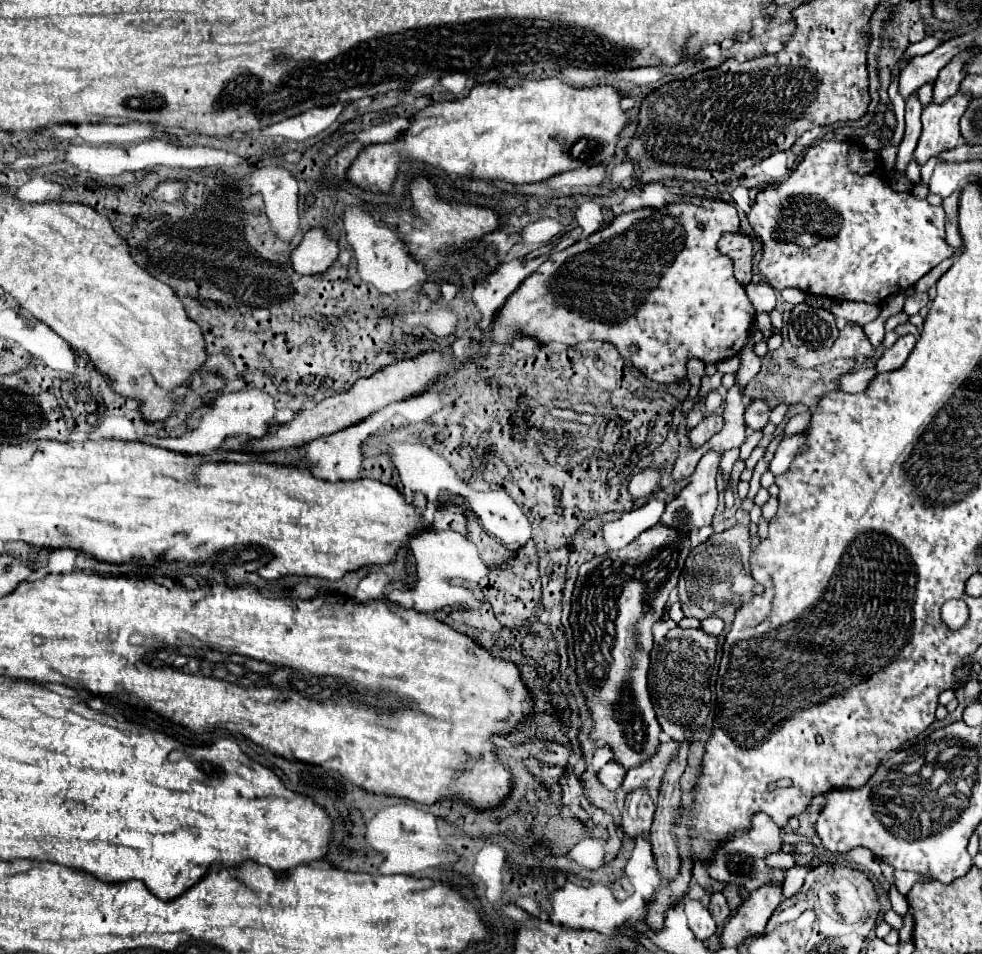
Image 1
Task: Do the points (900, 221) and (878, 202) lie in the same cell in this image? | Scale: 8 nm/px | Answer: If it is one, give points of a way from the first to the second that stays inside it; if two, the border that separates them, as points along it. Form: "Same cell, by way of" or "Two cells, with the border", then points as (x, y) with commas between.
Same cell, by way of (888, 215)

